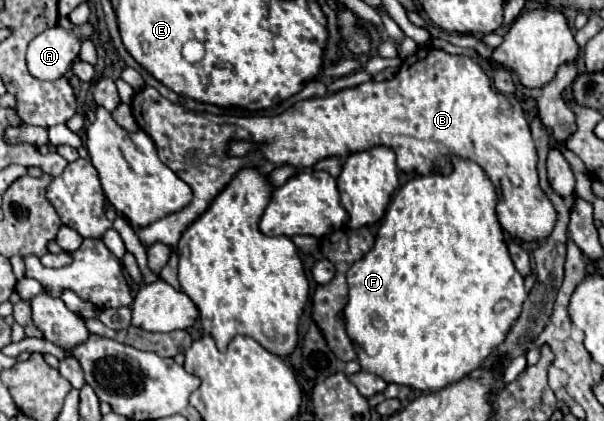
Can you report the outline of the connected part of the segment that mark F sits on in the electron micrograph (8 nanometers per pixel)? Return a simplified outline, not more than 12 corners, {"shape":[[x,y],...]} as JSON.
{"shape":[[476,162],[412,178],[348,270],[362,370],[480,368],[528,296]]}

